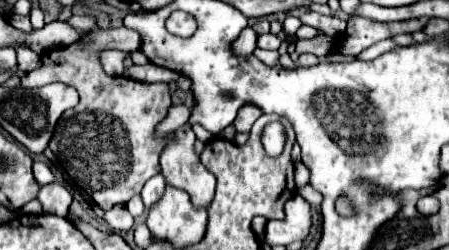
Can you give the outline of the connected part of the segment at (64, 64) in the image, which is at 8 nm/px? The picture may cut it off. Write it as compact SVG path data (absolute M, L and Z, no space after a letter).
M125 26L115 30L89 30L77 42L43 54L41 68L21 78L23 88L41 88L51 82L63 82L77 88L81 100L73 110L67 110L61 116L49 148L71 180L103 210L109 210L115 204L127 204L141 192L149 178L161 172L159 156L165 140L155 138L155 126L167 116L171 106L167 84L111 78L103 72L99 54L111 48L125 48L129 36L139 34Z

